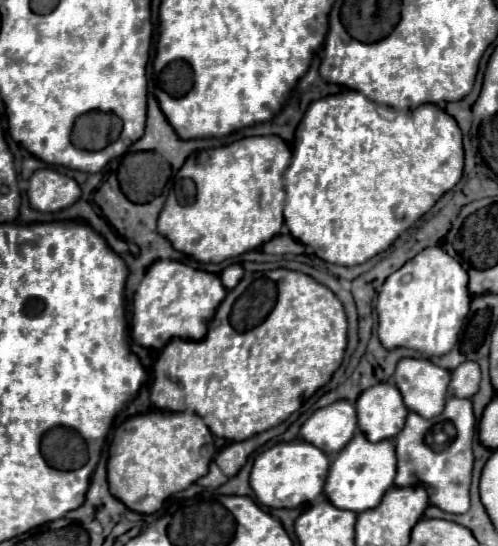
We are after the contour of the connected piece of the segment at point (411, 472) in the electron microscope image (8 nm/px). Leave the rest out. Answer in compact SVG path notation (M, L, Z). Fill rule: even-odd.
M451 396L447 398L447 406L441 412L441 416L429 420L417 416L415 412L409 412L403 430L395 436L395 450L397 450L395 484L411 486L413 482L419 482L427 490L431 504L451 514L465 514L469 510L469 486L471 486L471 470L473 470L473 450L471 450L473 434L475 434L475 416L471 408L471 400L461 400L457 396Z

